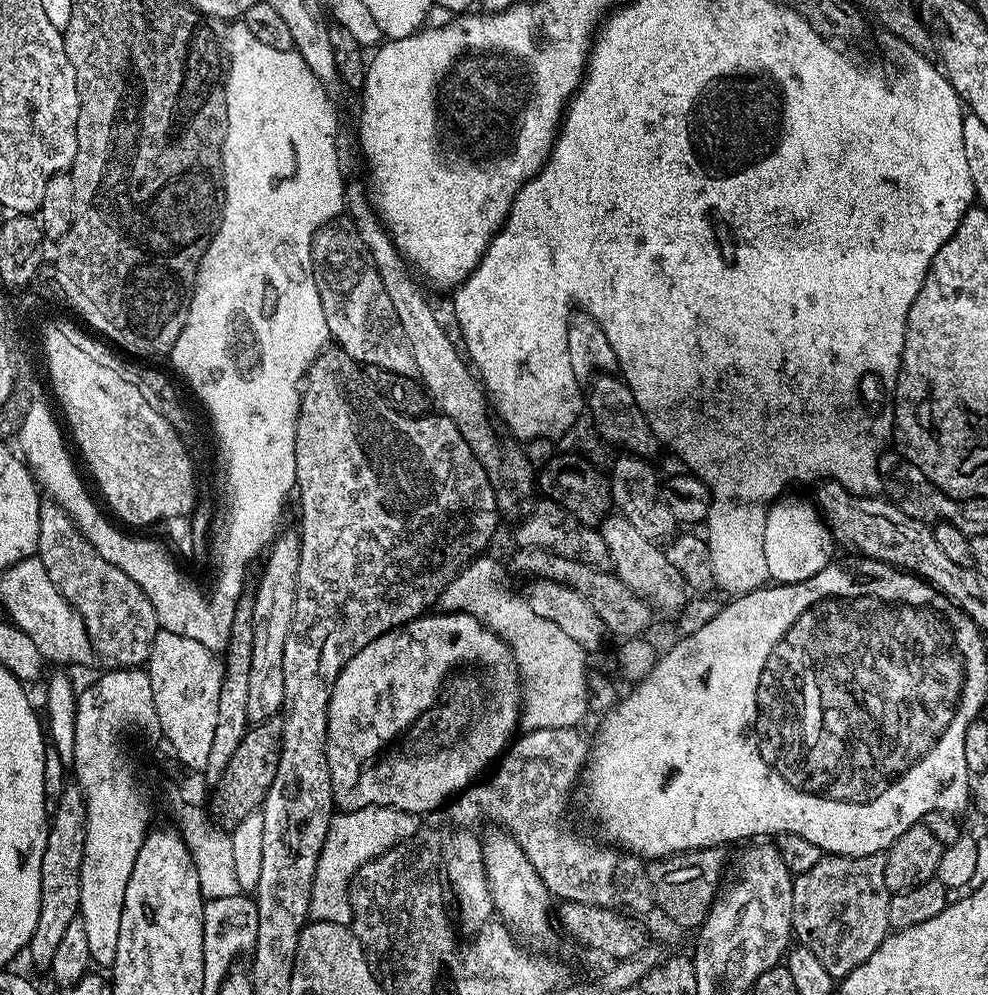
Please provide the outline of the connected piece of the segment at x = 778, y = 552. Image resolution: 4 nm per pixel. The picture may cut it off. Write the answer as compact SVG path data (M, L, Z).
M788 495L779 497L768 509L761 559L766 562L768 575L775 583L797 584L820 573L831 563L834 541L813 501Z

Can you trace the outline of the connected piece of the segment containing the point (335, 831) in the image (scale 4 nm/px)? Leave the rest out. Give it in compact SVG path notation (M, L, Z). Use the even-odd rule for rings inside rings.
M370 806L369 808L355 808L352 812L341 811L339 814L333 815L330 822L330 830L326 834L326 842L322 846L322 854L318 858L320 872L332 872L332 868L336 868L336 872L350 872L355 876L356 871L360 869L366 862L370 862L376 856L388 852L391 848L396 848L404 840L410 839L422 825L422 820L415 812L403 812L397 808L390 806Z

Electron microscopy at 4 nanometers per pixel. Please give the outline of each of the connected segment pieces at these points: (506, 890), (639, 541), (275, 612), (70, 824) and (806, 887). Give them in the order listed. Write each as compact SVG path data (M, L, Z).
M507 830L497 831L482 836L482 858L486 862L495 911L517 937L525 941L548 940L554 928L554 897L515 837Z
M610 514L601 521L598 531L606 542L609 563L613 573L630 589L638 593L660 615L676 618L688 605L688 584L670 564L665 551L644 534L639 533L629 520L619 514Z
M299 531L284 532L272 544L268 552L268 561L264 564L264 573L256 584L256 597L252 600L252 630L250 626L251 652L249 694L247 719L252 722L269 721L272 715L281 711L284 702L282 690L282 646L286 637L287 624L292 621L292 603L296 597L296 571L298 570L298 558L300 557Z
M68 783L57 800L54 800L49 819L46 848L41 861L41 898L38 922L28 947L33 962L47 969L66 927L77 917L81 898L81 864L85 852L85 802L80 788Z
M821 855L810 870L799 873L792 882L792 931L795 939L806 945L818 957L818 962L833 978L849 976L858 965L890 934L888 926L889 890L886 886L883 855L833 856Z

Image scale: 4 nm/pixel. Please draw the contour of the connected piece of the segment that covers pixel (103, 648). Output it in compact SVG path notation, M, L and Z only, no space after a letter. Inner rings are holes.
M49 500L43 501L40 505L36 550L37 559L41 567L46 570L48 580L54 582L68 604L80 616L80 621L85 626L95 655L117 667L139 667L143 665L148 657L149 646L151 646L158 625L156 611L142 588L113 563L107 562L106 558L98 554L94 550L94 546L91 546L89 540L77 529L76 524L66 512Z

